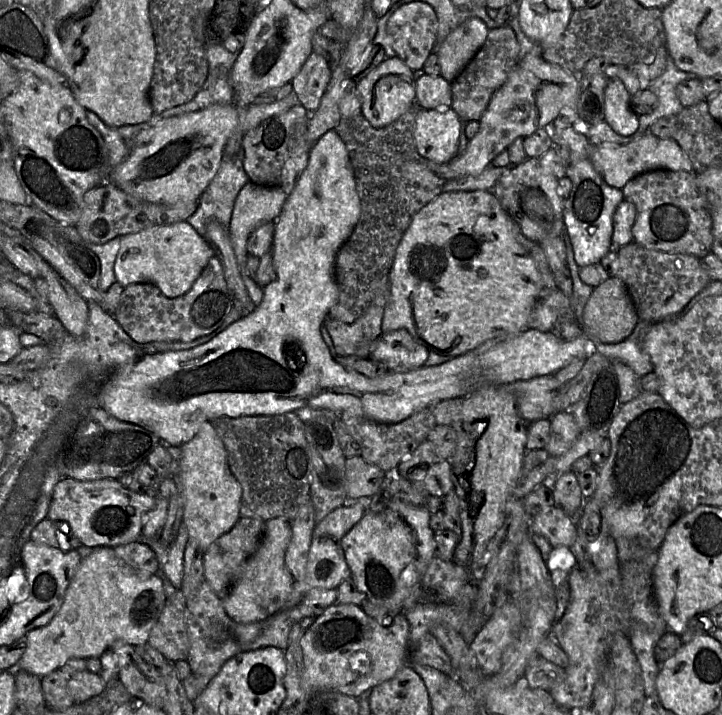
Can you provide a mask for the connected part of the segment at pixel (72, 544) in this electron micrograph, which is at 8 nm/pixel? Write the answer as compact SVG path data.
M48 518L40 521L33 528L30 540L62 551L76 550L82 545L67 522Z

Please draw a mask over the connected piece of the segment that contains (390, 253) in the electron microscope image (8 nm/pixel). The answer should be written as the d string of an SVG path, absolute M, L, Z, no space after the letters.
M417 103L384 128L375 128L363 114L341 118L335 132L345 143L353 166L357 192L360 198L361 213L359 220L344 245L340 248L335 262L335 280L339 290L336 304L328 317L343 323L352 323L360 318L381 291L386 291L389 273L392 268L396 250L411 224L413 217L440 193L448 181L438 177L428 166L428 159L417 151L413 131L416 116L421 109Z

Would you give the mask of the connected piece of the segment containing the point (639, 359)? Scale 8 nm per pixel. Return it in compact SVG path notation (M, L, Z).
M638 319L634 331L624 341L613 344L595 341L594 350L609 360L624 362L638 377L649 374L653 372L653 364L649 355L642 348L642 340L651 325L649 322Z

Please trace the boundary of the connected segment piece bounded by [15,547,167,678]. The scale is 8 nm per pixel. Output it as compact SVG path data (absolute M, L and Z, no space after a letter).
M93 547L93 552L82 558L69 584L62 605L52 620L26 634L26 648L15 669L43 677L59 670L70 658L98 658L109 650L113 642L123 640L137 646L146 644L149 634L164 607L166 594L158 575L140 578L138 574L111 547Z

